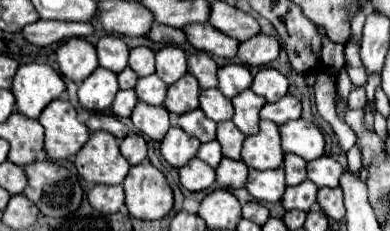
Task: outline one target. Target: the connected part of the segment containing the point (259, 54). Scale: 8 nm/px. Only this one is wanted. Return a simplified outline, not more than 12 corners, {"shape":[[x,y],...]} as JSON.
{"shape":[[262,32],[240,42],[238,58],[248,66],[276,60],[278,40]]}

